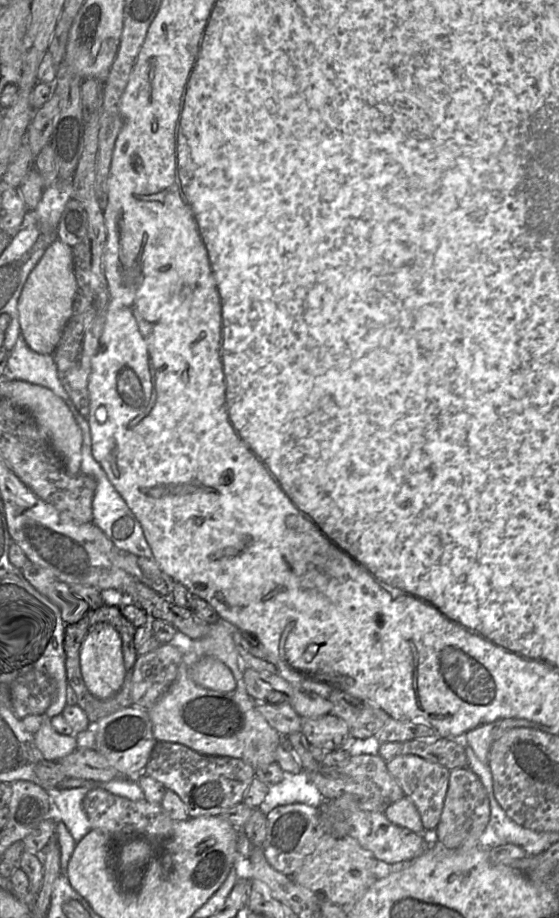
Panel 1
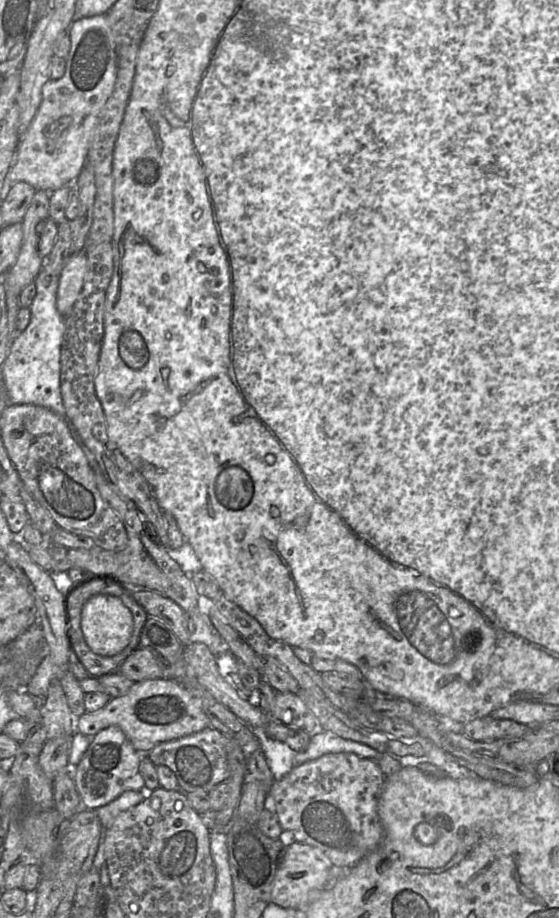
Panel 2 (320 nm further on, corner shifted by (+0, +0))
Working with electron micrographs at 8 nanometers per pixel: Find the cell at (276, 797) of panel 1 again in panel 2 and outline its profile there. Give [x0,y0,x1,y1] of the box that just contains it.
[250,728,296,780]

